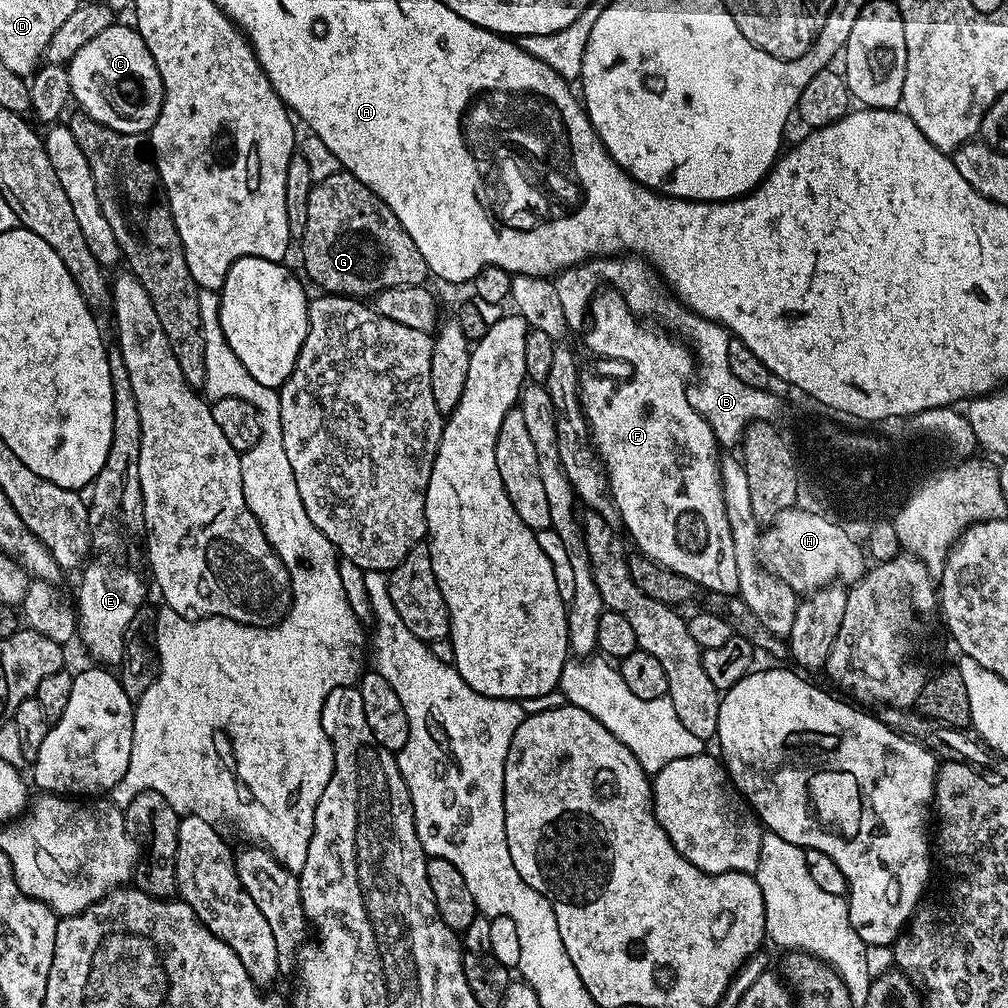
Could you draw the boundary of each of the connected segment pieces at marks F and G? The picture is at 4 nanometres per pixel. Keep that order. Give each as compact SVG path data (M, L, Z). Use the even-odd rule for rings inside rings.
M605 287L593 296L590 323L583 333L584 344L596 358L611 358L621 365L629 364L632 377L621 384L615 384L615 379L601 374L585 375L581 379L580 406L588 420L591 446L604 466L619 523L624 524L623 531L630 540L632 535L635 551L674 570L674 574L682 574L682 578L690 578L697 589L709 588L723 598L735 597L740 591L738 562L734 562L734 538L730 534L730 518L722 494L718 445L710 422L706 422L688 401L690 381L698 365L692 349L683 340L667 331L655 332L636 320L639 320L637 313L628 307L624 294L615 288ZM691 512L700 519L700 528L704 531L697 548L687 548L680 541L680 519Z
M343 170L313 183L302 243L305 270L338 296L372 298L387 288L423 285L430 276L426 258L418 254L414 238L406 234L390 206Z

